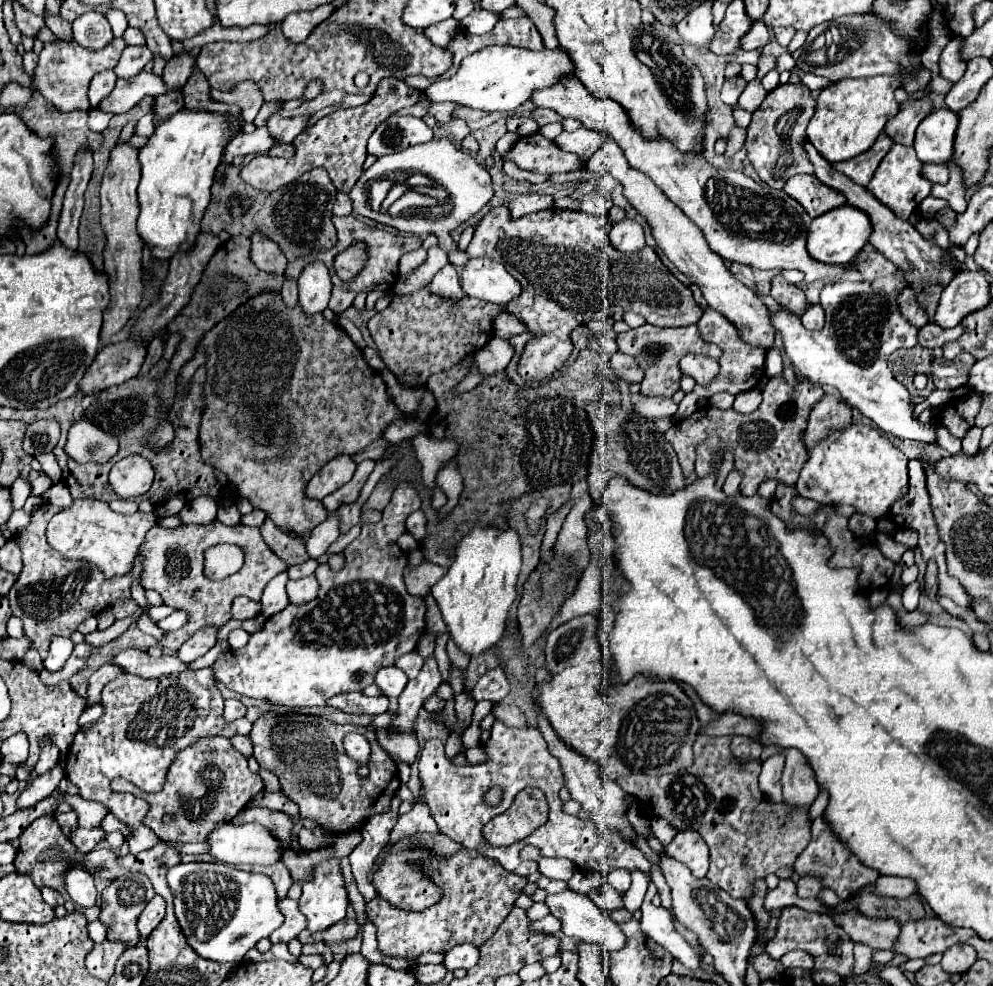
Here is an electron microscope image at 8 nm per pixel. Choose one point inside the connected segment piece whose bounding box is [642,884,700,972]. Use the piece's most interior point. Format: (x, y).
(657, 923)

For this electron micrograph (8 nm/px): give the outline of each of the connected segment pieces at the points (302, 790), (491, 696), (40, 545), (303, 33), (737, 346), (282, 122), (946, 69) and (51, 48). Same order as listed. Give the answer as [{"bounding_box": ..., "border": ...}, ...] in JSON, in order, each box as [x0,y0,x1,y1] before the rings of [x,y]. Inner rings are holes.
[{"bounding_box":[250,714,400,834],"border":[[[266,714],[266,716],[260,716],[254,722],[254,728],[250,732],[250,740],[252,740],[252,748],[254,748],[254,758],[258,760],[260,768],[276,774],[278,780],[280,780],[282,792],[292,802],[298,804],[300,816],[314,820],[318,824],[318,828],[322,828],[326,834],[346,834],[346,832],[362,830],[360,822],[366,822],[374,814],[384,814],[384,812],[390,810],[390,802],[392,802],[392,798],[394,798],[394,794],[400,786],[396,764],[390,758],[390,754],[378,744],[374,728],[340,726],[340,724],[328,722],[326,718],[304,716],[304,714],[286,714],[286,716]],[[346,732],[360,732],[372,746],[372,754],[370,754],[370,760],[368,760],[370,774],[368,774],[366,780],[362,780],[358,776],[358,762],[352,760],[342,746]]]},{"bounding_box":[472,668,510,702],"border":[[[502,668],[486,672],[478,684],[472,690],[474,700],[490,700],[490,702],[500,702],[506,694],[510,692],[510,682],[506,680],[506,674]]]},{"bounding_box":[8,504,142,656],"border":[[[42,504],[34,514],[30,524],[16,534],[16,544],[22,550],[22,574],[8,592],[12,616],[18,616],[24,626],[24,636],[30,640],[32,650],[46,656],[52,634],[70,636],[80,622],[90,616],[98,616],[104,608],[112,606],[118,598],[130,598],[130,584],[138,582],[142,568],[138,568],[138,560],[130,576],[122,578],[106,578],[94,564],[86,560],[66,560],[62,554],[54,552],[46,542],[46,524],[48,518],[58,514],[60,508],[52,504]]]},{"bounding_box":[282,4,334,44],"border":[[[326,4],[322,8],[316,8],[314,12],[292,12],[290,16],[286,16],[284,24],[282,24],[282,34],[286,40],[290,40],[292,44],[300,44],[306,40],[306,36],[310,36],[310,32],[324,22],[330,14],[334,12],[332,4]]]},{"bounding_box":[674,308,766,422],"border":[[[706,308],[704,314],[702,314],[702,318],[700,318],[700,322],[698,322],[698,328],[700,328],[700,334],[702,334],[702,338],[704,338],[706,342],[714,342],[714,344],[720,346],[720,350],[722,350],[722,356],[720,356],[722,376],[716,376],[716,378],[714,378],[710,384],[706,384],[706,386],[698,386],[698,384],[696,384],[694,390],[688,392],[688,394],[682,398],[680,408],[678,408],[676,416],[674,416],[676,422],[688,418],[688,416],[698,408],[696,402],[698,402],[700,398],[710,398],[710,396],[716,394],[716,392],[728,392],[728,394],[734,394],[734,396],[736,396],[736,394],[742,394],[742,392],[748,392],[748,390],[756,388],[756,386],[760,384],[760,380],[764,378],[764,354],[766,354],[766,350],[764,350],[762,346],[752,346],[752,344],[744,342],[744,340],[740,338],[740,334],[738,334],[736,326],[734,326],[728,318],[724,318],[720,312],[716,312],[716,310],[712,310],[712,308]]]},{"bounding_box":[268,114,310,144],"border":[[[274,114],[274,116],[268,120],[268,128],[270,128],[272,136],[274,136],[276,140],[280,140],[280,144],[288,144],[288,142],[292,142],[300,132],[306,130],[308,120],[310,120],[310,114],[292,116],[292,118],[282,118],[280,114]]]},{"bounding_box":[938,40,966,82],"border":[[[950,40],[948,46],[940,54],[940,62],[938,62],[940,74],[942,74],[942,78],[946,78],[950,82],[960,80],[962,72],[966,68],[960,58],[960,46],[962,46],[962,40]]]},{"bounding_box":[30,38,126,112],"border":[[[56,38],[50,44],[44,44],[42,52],[38,54],[38,64],[32,76],[30,90],[38,90],[48,102],[52,102],[60,112],[70,110],[88,110],[88,84],[94,74],[102,70],[112,70],[118,64],[118,58],[122,50],[126,48],[126,42],[122,38],[114,38],[108,46],[102,50],[88,50],[82,48],[74,38],[70,42]]]}]

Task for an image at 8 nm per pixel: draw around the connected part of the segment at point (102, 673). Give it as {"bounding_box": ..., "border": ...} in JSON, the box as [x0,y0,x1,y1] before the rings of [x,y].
{"bounding_box":[88,664,122,706],"border":[[[104,664],[102,668],[98,668],[92,676],[90,676],[90,680],[88,680],[88,706],[94,706],[94,704],[98,704],[98,700],[100,700],[100,692],[102,692],[102,688],[110,682],[110,680],[114,680],[114,676],[120,676],[122,674],[122,668],[118,668],[118,666],[114,666],[114,664]]]}

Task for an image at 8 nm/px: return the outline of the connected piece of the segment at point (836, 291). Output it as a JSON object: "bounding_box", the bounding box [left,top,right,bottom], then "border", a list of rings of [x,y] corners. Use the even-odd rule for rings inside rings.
{"bounding_box":[772,272,936,444],"border":[[[904,272],[876,280],[836,280],[822,288],[820,304],[826,312],[822,330],[806,330],[800,320],[786,310],[772,314],[774,328],[780,330],[786,354],[796,372],[814,384],[838,388],[842,400],[858,408],[882,432],[924,444],[936,444],[936,424],[922,424],[914,416],[910,392],[894,378],[888,368],[888,356],[898,348],[914,348],[918,344],[918,328],[912,326],[898,310],[898,294],[910,286]]]}

